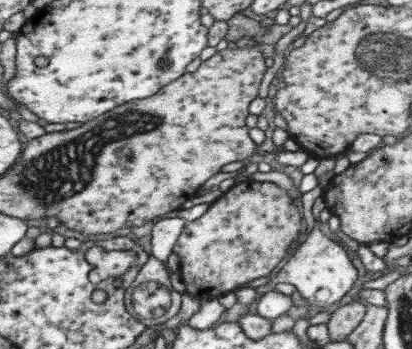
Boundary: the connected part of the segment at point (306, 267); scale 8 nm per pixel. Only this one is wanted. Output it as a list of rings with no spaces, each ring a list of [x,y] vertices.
[[[317,227],[304,236],[276,275],[278,282],[292,284],[308,305],[318,308],[338,302],[352,288],[355,278],[356,269],[346,247],[322,235]]]

